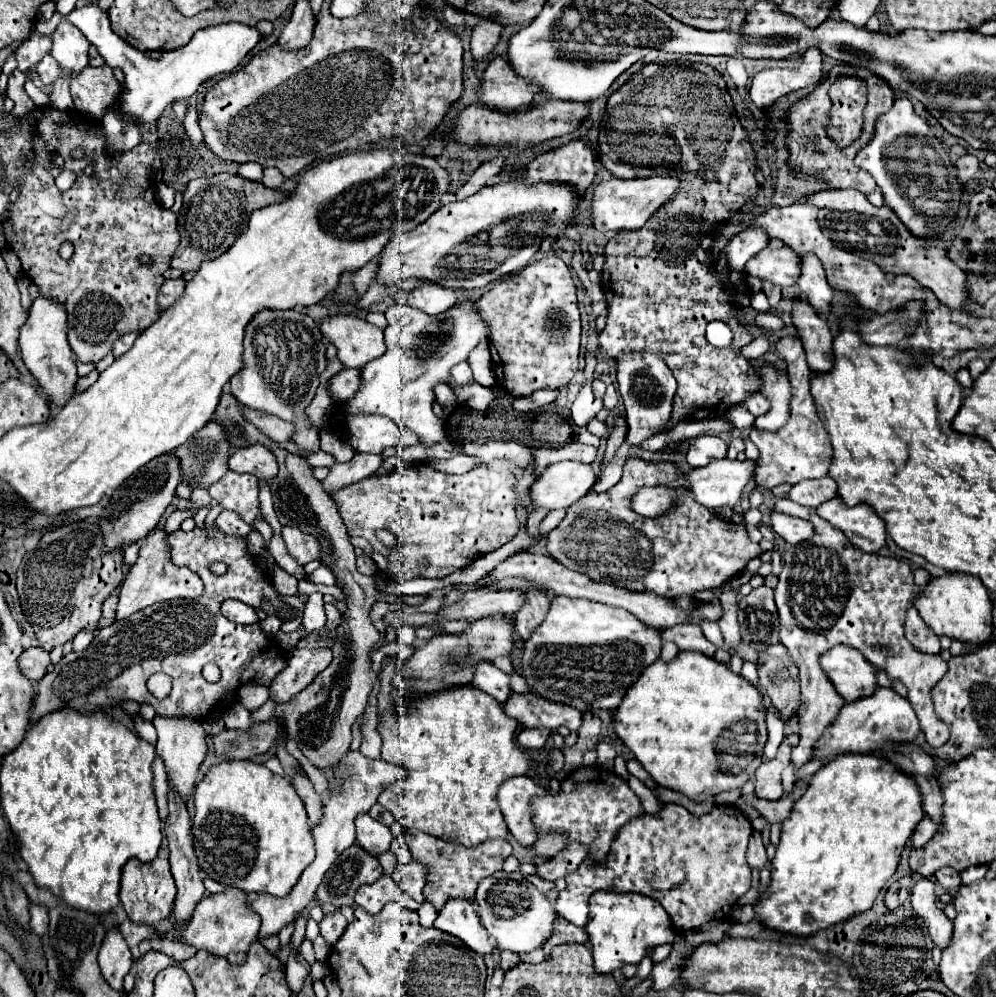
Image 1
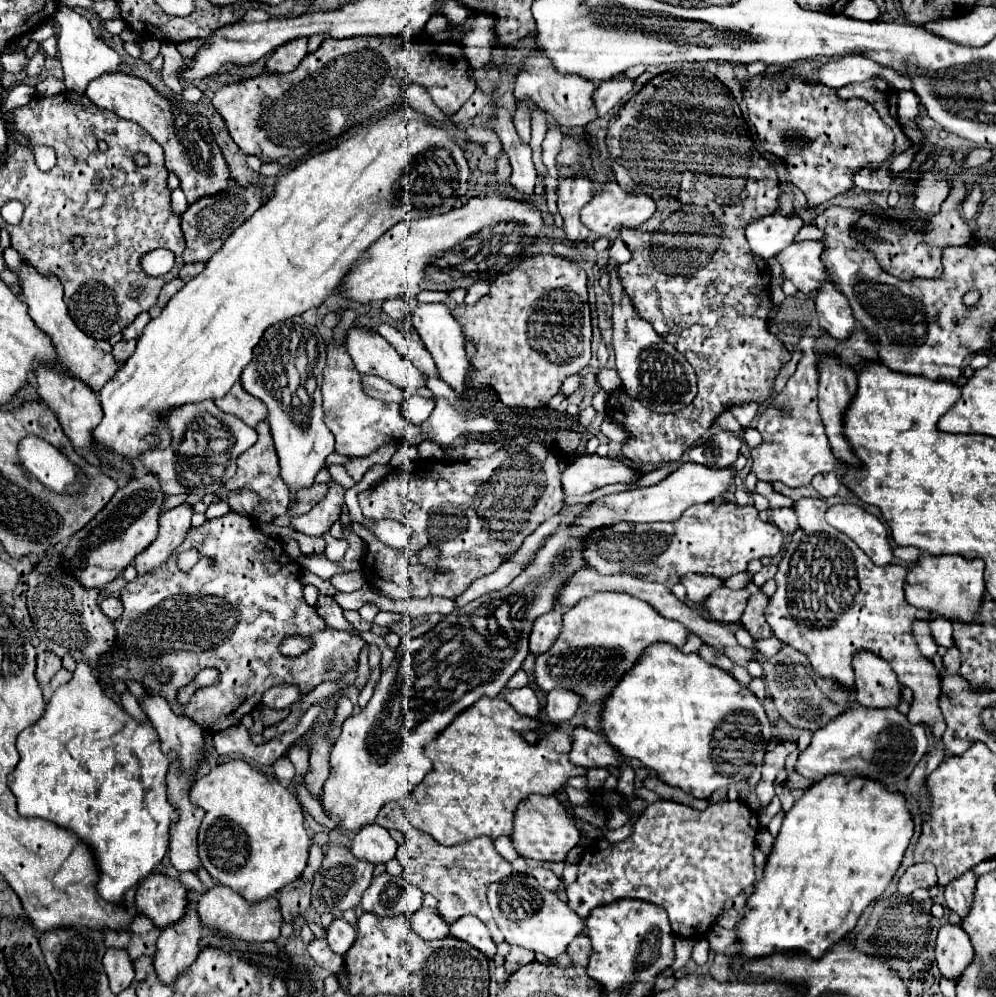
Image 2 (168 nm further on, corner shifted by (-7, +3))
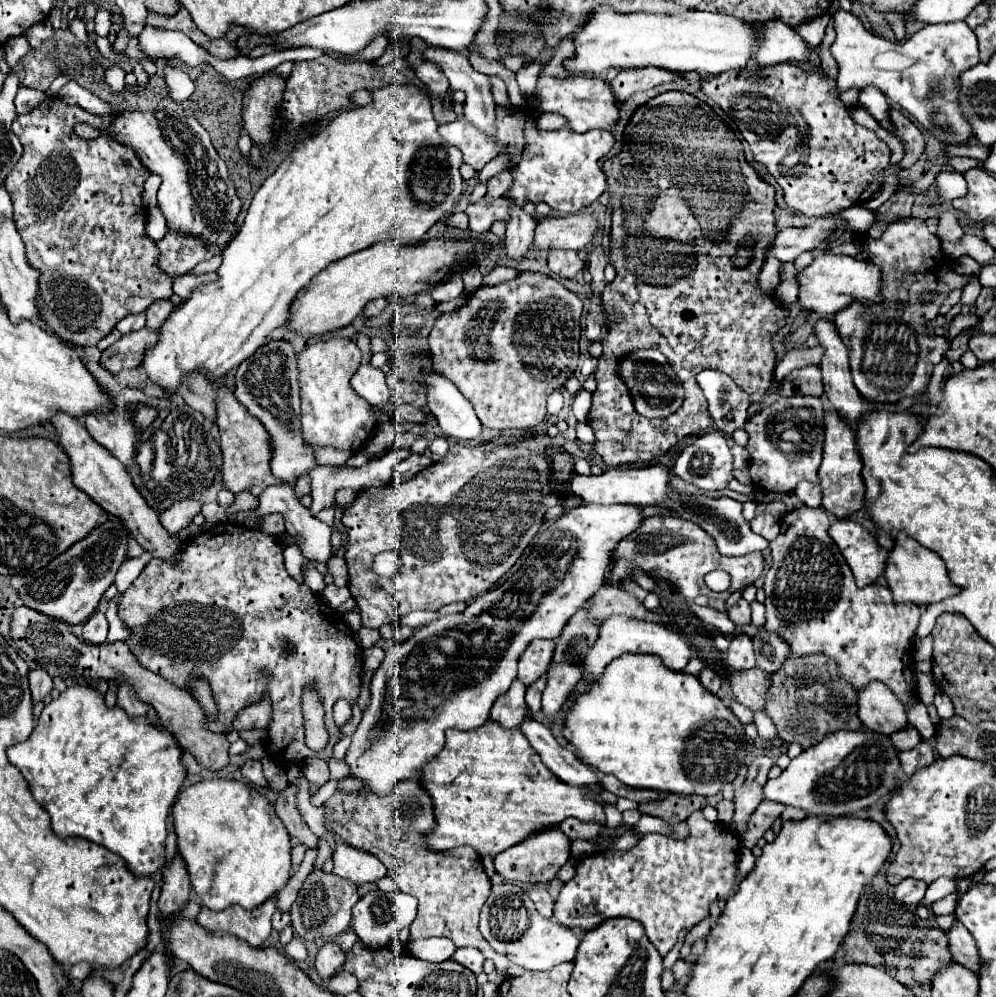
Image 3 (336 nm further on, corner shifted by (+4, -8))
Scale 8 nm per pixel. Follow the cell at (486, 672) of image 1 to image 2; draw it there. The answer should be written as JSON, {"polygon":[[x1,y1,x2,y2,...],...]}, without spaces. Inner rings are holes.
{"polygon":[[520,687,520,689,504,689,502,691,504,699,520,713,520,715,528,715,528,717,536,717,540,703,532,691,532,687]]}

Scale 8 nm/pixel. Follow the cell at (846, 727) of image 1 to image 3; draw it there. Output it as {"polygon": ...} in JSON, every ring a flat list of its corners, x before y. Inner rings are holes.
{"polygon":[[841,730,827,734,819,744,803,750,797,758,791,760,781,776,767,780,763,798,801,808,809,816,853,816,891,794,897,788,899,770,899,750,891,744,889,736,881,736,869,730]]}

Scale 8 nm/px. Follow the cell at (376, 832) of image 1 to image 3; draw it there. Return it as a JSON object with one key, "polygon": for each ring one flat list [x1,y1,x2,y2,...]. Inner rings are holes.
{"polygon":[[337,840,333,862,335,862,333,874,345,880,351,880,355,886,361,886,367,882,373,884,387,874,387,868,373,854,351,848,341,840]]}

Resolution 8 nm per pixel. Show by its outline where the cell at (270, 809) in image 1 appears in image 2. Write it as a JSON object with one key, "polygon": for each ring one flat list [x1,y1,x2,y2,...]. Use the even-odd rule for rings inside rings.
{"polygon":[[230,759,226,763,220,763,208,775,198,777,190,791,190,799,194,805,206,811,206,817,198,833,198,845,200,845,198,849,204,869,218,883,238,891,244,899,248,897,266,899,268,895,274,895,292,881,300,879,308,863,308,849,312,845,312,839,304,825,302,805,288,787,280,785,278,779,270,779,258,773,242,759]]}

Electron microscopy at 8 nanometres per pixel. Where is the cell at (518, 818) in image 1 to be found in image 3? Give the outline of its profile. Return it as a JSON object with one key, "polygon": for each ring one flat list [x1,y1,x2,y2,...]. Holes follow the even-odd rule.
{"polygon":[[547,828,545,832,537,832,535,836,529,836,523,844,517,844,517,846,511,846,507,848,505,852,497,854,493,858,493,864,495,864,495,872,505,878,507,882,531,882,531,884,545,884,545,882,551,882,559,868,569,860,571,852,571,840,559,830,559,828]]}

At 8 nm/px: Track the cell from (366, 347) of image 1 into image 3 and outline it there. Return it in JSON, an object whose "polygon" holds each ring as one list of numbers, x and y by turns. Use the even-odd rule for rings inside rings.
{"polygon":[[369,364,359,366,359,370,351,378,351,386,371,406,383,406,391,400,391,388,387,386,387,376,381,370,371,368]]}

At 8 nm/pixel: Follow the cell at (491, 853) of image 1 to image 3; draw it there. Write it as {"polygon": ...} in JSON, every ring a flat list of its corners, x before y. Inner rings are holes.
{"polygon":[[409,778,409,780,401,780,401,784,397,784,397,788,393,788,391,796,373,796,373,792,335,792,325,804,325,828,333,830,345,844,369,852,373,856,377,856,385,866,389,876,399,884,399,890,405,894,411,894,419,900,419,910,417,910,417,918,411,924,411,938,431,938,431,936,443,936,455,942,457,948,463,946,471,946,481,950,481,954,487,960,493,960,493,964,497,966,497,972,505,974,509,960,505,960,505,956,497,954,493,948,489,948,489,944,483,940,481,932,479,932,479,912,491,892,491,882,483,870,481,864,481,856,469,848,469,846,459,846,453,850,441,850,441,852,433,852,427,844,425,844,425,836,431,832,431,818,433,818,433,802,429,800,429,794,425,792,425,788,421,788,419,778]]}

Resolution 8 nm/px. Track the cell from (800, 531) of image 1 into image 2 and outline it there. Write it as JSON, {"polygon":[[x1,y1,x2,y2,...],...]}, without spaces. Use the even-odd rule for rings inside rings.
{"polygon":[[792,507,774,509,774,511,772,511,772,523,774,523,780,531,784,531,784,533,788,533,788,535,794,533,794,531,796,531,796,525,798,525,796,513,794,513]]}

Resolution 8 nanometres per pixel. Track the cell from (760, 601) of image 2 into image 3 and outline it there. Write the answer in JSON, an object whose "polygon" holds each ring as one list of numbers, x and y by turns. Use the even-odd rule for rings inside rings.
{"polygon":[[741,634,735,636,727,650,727,666,735,672,751,670,755,666,755,654,753,654,753,642,749,636]]}

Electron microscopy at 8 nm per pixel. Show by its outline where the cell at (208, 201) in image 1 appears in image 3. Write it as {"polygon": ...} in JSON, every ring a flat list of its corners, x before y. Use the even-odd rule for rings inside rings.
{"polygon":[[167,232,165,238,157,242,157,248,157,266,171,278,189,274,189,270,195,268,201,260,205,260,209,252,201,240,193,236,177,236,175,232]]}

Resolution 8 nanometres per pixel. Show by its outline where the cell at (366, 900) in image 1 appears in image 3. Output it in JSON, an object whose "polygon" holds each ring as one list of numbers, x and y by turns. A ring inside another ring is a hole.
{"polygon":[[369,892,367,896,363,896,355,906,353,906,353,932,359,936,359,940,367,946,367,948,381,948,385,946,391,938,397,936,397,932,405,926,411,926,411,922,415,920,415,912,417,912,417,898,403,894,403,892]]}

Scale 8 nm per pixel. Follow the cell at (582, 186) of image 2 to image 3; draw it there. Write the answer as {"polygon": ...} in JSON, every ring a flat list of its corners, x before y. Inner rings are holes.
{"polygon":[[551,250,549,252,549,270,561,278,575,278,579,270,583,270,583,262,579,260,575,250]]}

